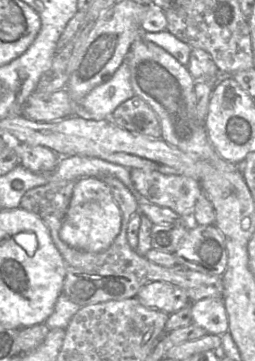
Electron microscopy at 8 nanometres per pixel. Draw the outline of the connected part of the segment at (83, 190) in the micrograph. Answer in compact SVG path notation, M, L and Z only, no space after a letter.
M84 177L77 180L59 232L60 238L72 248L99 253L110 247L118 236L120 228L121 210L109 186L98 177Z

